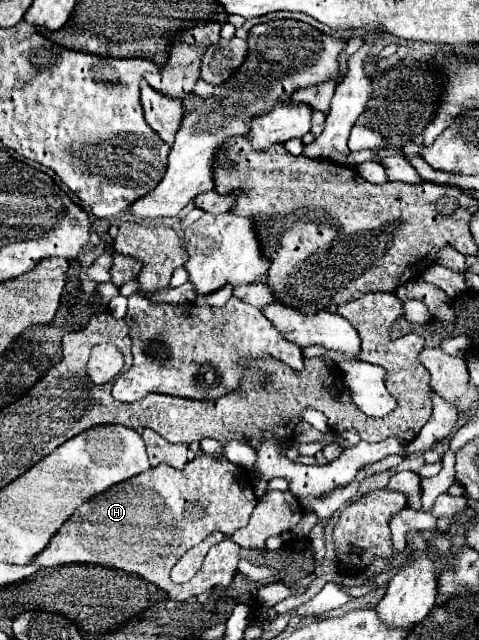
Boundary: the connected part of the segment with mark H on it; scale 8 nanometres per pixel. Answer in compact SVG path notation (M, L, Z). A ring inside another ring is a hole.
M206 453L186 463L182 469L158 465L86 501L32 563L42 567L70 563L110 567L112 563L116 569L124 569L126 573L134 573L154 583L164 591L166 601L188 601L190 597L198 599L204 591L218 585L228 587L236 573L240 547L228 537L248 523L250 513L258 503L248 479L250 477L242 467L236 467L228 459L212 459ZM214 531L222 531L226 541L208 551L204 567L196 573L194 581L174 585L170 569L190 547L204 541Z

